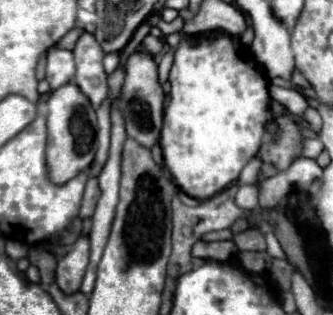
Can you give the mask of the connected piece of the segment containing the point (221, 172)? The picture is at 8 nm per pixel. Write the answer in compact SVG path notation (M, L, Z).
M216 31L198 35L194 39L194 45L184 39L174 47L174 65L170 69L168 95L170 101L164 111L164 127L160 137L164 165L172 173L180 191L200 201L210 199L212 195L230 187L238 179L242 167L252 157L256 157L260 149L266 123L272 119L268 81L238 35Z

